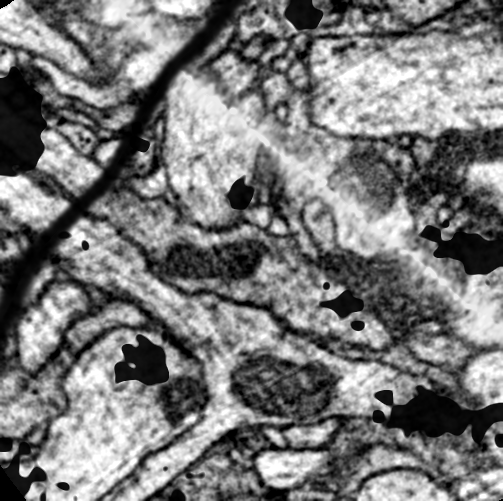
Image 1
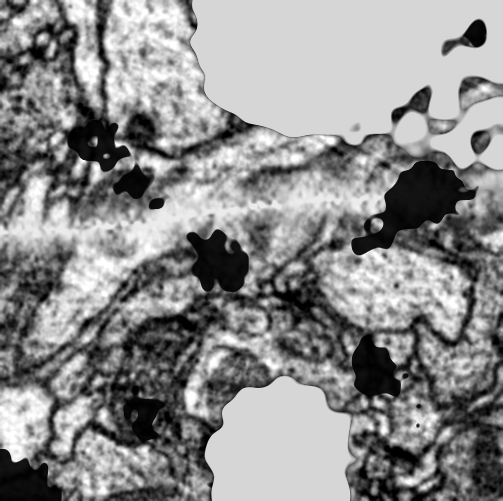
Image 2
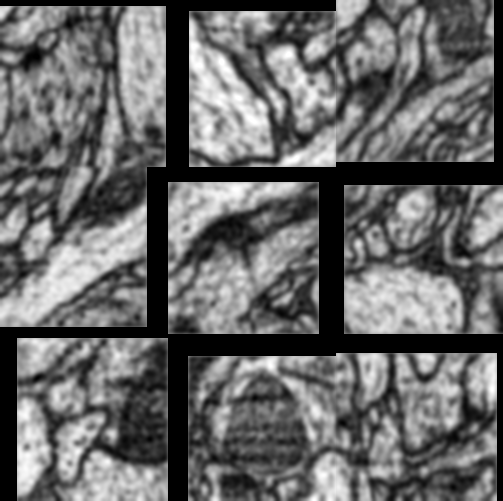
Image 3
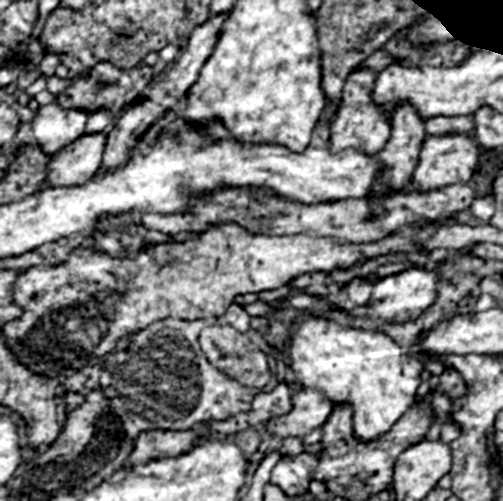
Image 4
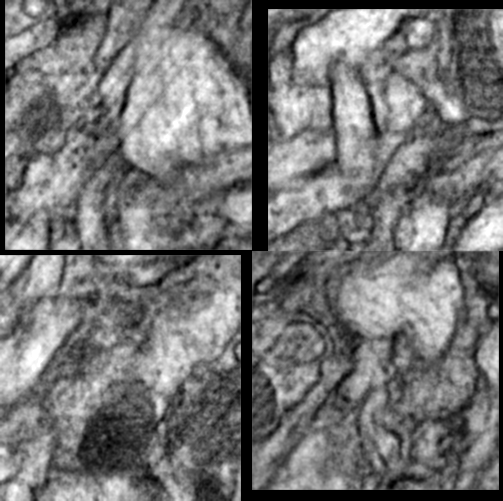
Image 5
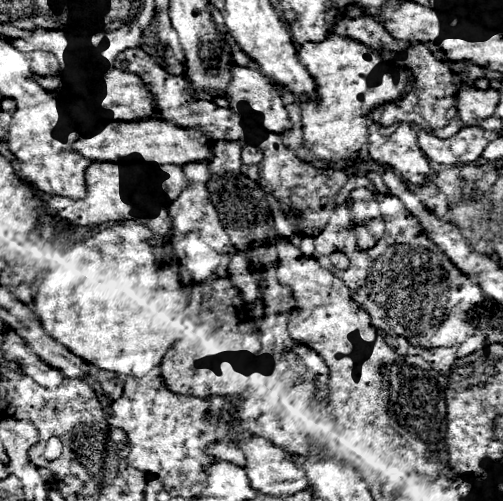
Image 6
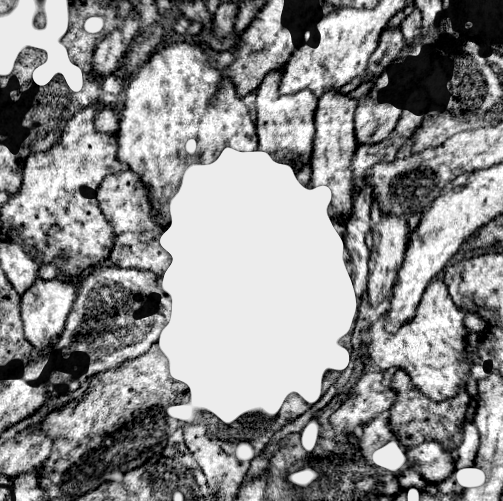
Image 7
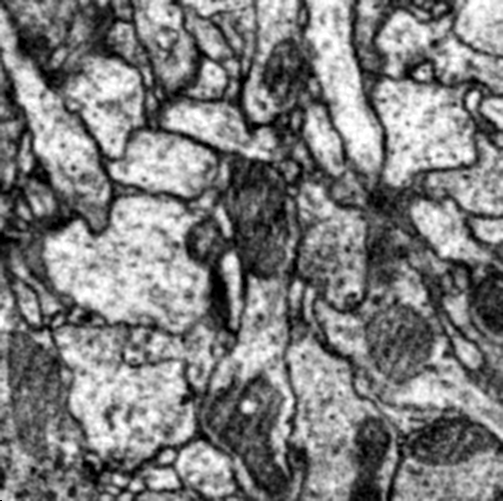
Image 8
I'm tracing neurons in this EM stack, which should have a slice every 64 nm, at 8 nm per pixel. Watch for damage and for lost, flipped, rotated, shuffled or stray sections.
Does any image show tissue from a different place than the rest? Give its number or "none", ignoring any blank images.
none

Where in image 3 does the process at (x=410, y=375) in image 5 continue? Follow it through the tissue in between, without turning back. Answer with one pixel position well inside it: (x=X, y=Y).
(x=425, y=413)

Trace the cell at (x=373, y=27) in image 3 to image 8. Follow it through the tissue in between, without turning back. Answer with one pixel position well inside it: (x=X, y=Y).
(x=210, y=82)

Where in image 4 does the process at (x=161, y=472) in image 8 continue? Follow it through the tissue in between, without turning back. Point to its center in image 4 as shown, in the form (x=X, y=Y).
(x=54, y=127)

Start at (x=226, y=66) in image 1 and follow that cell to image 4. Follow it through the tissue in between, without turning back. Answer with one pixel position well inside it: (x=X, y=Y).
(x=311, y=409)

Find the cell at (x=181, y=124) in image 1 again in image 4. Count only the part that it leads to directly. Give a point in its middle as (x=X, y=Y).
(x=379, y=379)

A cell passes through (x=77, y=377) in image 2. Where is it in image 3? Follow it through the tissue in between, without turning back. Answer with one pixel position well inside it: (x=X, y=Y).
(x=66, y=401)

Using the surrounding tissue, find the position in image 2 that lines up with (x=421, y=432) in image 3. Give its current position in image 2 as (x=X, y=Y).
(x=450, y=397)

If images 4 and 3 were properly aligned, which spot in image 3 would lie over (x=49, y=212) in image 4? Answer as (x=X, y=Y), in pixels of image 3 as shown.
(x=30, y=300)

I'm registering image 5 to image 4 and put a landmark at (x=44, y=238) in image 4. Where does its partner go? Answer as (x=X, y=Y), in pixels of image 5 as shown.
(x=53, y=345)

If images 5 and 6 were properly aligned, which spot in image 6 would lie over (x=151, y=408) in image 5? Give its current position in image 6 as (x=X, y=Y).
(x=384, y=358)

